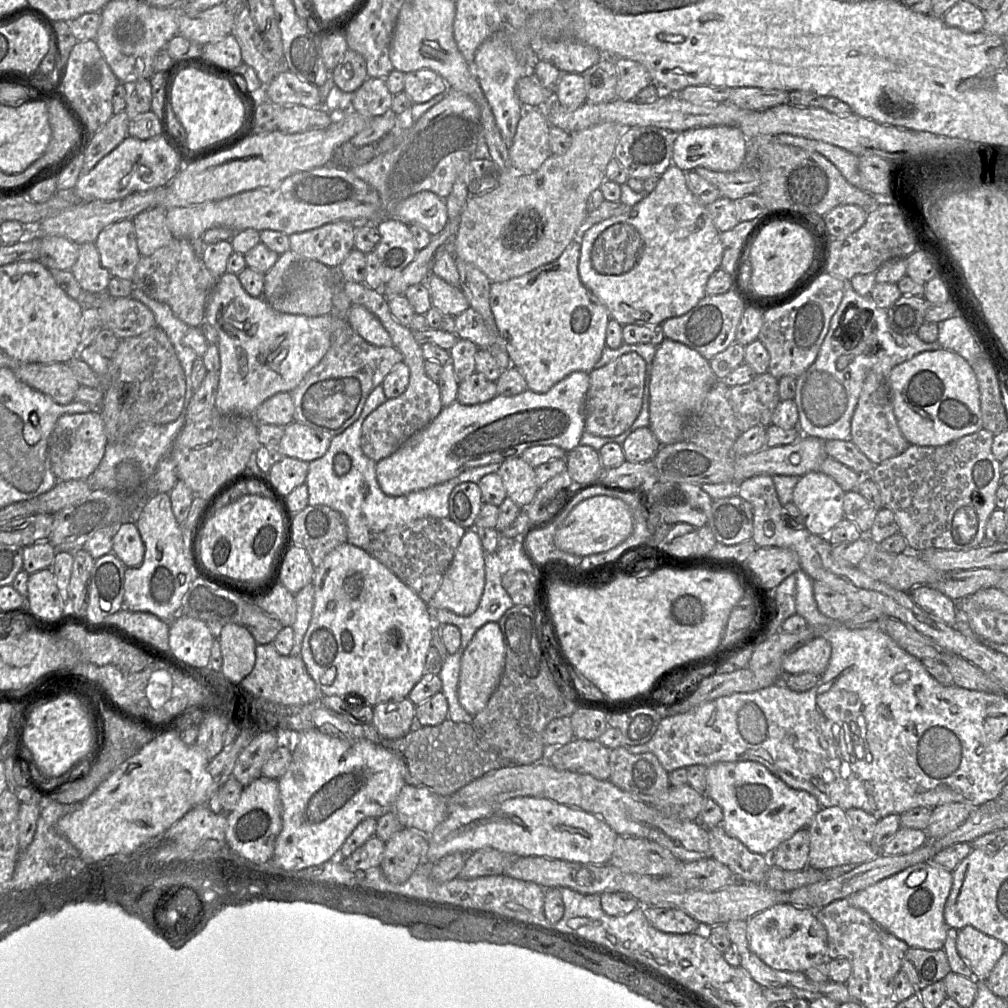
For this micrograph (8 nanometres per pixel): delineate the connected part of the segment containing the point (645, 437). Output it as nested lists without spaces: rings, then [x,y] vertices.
[[[641,427],[633,431],[621,446],[626,461],[639,463],[652,460],[662,445],[650,427]]]

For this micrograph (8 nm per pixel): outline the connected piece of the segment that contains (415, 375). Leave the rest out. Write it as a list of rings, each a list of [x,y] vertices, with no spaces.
[[[342,280],[342,287],[352,304],[364,306],[377,317],[390,335],[393,346],[400,351],[403,361],[410,370],[409,383],[406,390],[398,397],[386,401],[371,412],[365,419],[361,430],[361,448],[363,453],[374,460],[380,460],[392,455],[412,435],[431,423],[441,412],[440,388],[437,382],[431,380],[424,368],[425,358],[421,345],[415,340],[409,327],[398,323],[390,313],[387,298],[381,290],[373,290],[364,283]]]

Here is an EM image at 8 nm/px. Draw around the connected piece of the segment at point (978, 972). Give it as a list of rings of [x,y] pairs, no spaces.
[[[972,926],[958,930],[956,948],[960,957],[977,980],[986,981],[994,966],[1006,951],[1006,946]]]

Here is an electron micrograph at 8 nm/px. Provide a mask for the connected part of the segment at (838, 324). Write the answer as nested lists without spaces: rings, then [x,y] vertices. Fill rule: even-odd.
[[[845,281],[842,301],[831,318],[828,332],[814,363],[796,379],[794,401],[798,410],[798,428],[802,435],[816,437],[824,441],[851,441],[851,422],[869,371],[888,377],[891,370],[917,354],[941,349],[941,345],[923,342],[917,334],[901,335],[888,323],[887,310],[879,308],[871,296],[859,295]],[[870,325],[873,340],[863,336],[863,329]],[[842,355],[849,356],[849,364],[843,370],[837,368],[837,360]]]

